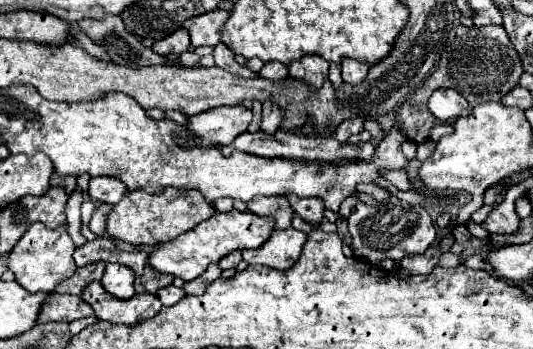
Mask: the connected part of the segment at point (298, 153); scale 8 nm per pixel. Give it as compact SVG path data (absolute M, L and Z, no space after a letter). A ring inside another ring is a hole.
M276 130L274 134L266 132L256 132L256 134L240 134L232 144L222 146L222 154L230 156L232 152L246 152L254 156L264 156L264 158L294 158L294 160L318 160L318 162L338 162L338 160L348 160L348 158L370 158L374 154L375 147L372 142L338 142L336 138L306 138L306 136L290 136L284 130Z

